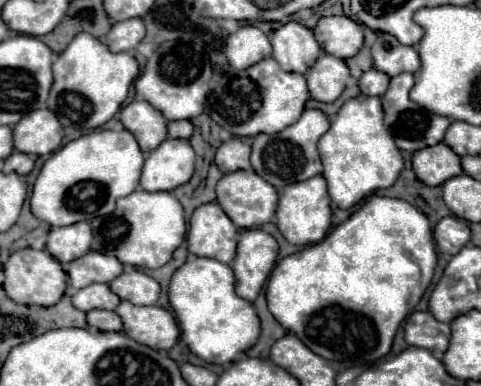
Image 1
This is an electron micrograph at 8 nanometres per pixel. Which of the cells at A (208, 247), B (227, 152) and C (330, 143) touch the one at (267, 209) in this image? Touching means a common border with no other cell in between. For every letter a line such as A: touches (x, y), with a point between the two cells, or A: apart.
A: touches (226, 215)
B: touches (238, 170)
C: apart

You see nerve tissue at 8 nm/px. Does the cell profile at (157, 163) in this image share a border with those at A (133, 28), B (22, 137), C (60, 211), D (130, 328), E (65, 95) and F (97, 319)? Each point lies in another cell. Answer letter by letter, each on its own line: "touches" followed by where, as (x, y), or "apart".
A: apart
B: apart
C: touches (141, 171)
D: apart
E: apart
F: apart

